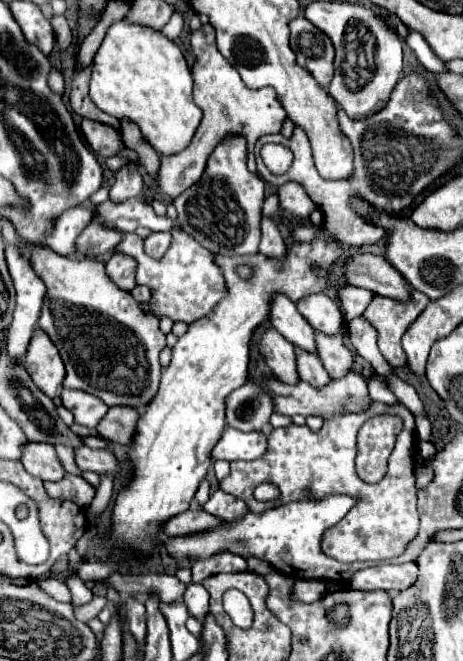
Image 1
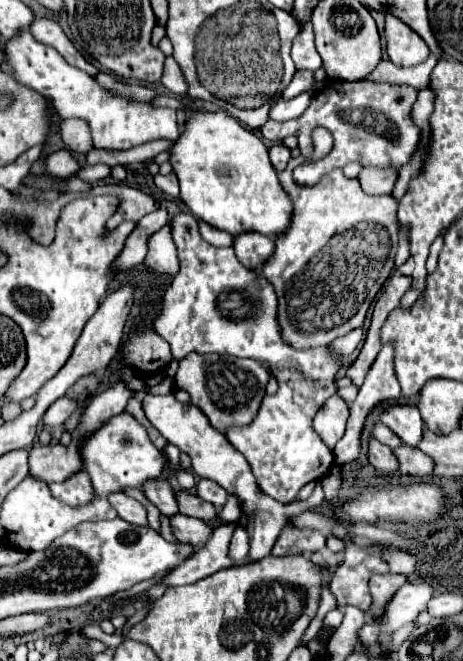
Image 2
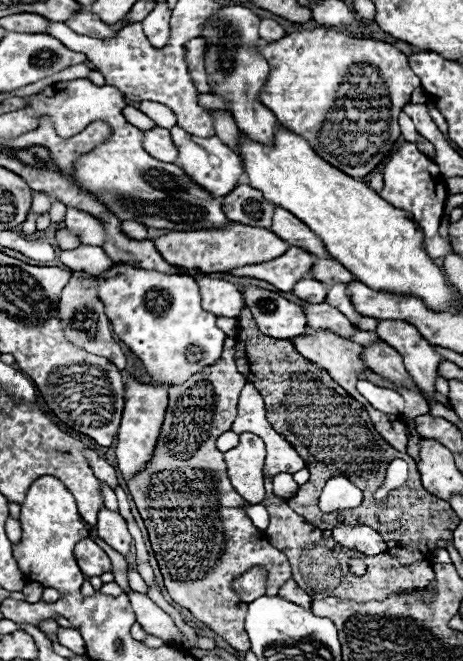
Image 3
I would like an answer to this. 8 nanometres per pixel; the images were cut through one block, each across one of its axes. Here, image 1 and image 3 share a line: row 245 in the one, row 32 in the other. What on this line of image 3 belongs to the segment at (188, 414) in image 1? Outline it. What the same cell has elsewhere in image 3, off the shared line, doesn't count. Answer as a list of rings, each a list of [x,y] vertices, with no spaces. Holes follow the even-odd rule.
[[[316,28],[298,30],[274,44],[262,46],[262,56],[270,64],[268,80],[260,92],[262,104],[276,114],[282,126],[306,138],[326,162],[348,176],[362,178],[390,154],[394,142],[400,138],[398,114],[402,104],[408,104],[410,94],[420,86],[420,78],[408,66],[406,54],[386,42]]]

